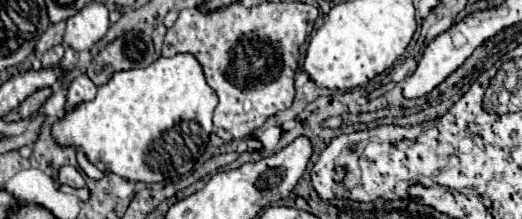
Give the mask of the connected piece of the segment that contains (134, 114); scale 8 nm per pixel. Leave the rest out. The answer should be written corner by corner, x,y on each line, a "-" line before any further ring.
177,53
173,57
159,57
145,69
115,73
109,83
99,87
93,101
81,103
77,109
53,125
53,137
61,145
81,147
89,161
103,171
115,173
129,181
167,185
189,173
197,159
203,155
213,131
211,117
215,107
217,95
207,85
199,61
191,53

